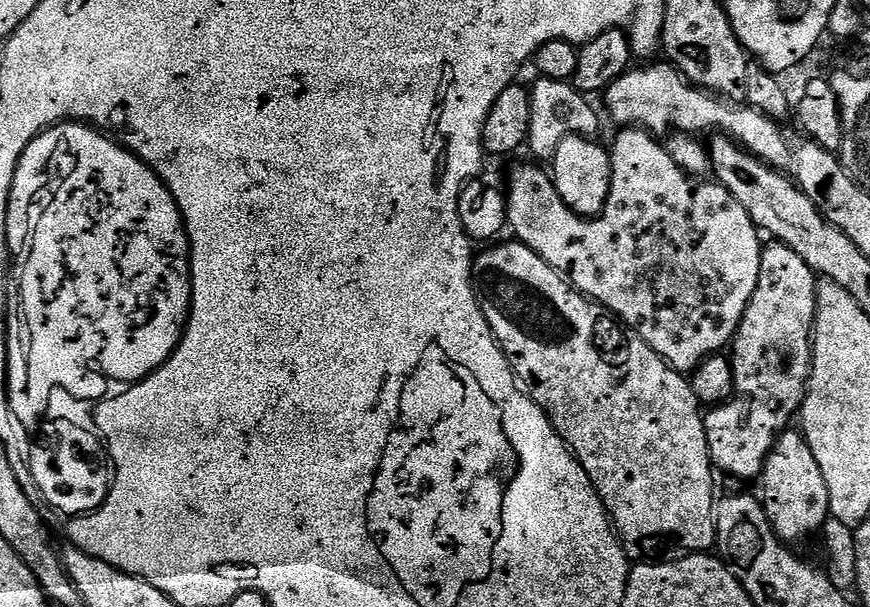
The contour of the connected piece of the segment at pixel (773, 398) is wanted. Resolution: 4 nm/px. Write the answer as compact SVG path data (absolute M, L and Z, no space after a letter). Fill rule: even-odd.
M768 242L760 253L758 286L750 298L740 323L740 329L730 345L732 386L734 394L727 400L709 407L703 413L704 429L708 439L708 452L712 463L728 476L752 480L761 475L768 455L776 446L778 434L789 427L792 415L801 411L808 392L808 377L812 374L812 342L816 323L816 293L818 277L805 260L798 258L790 246Z

